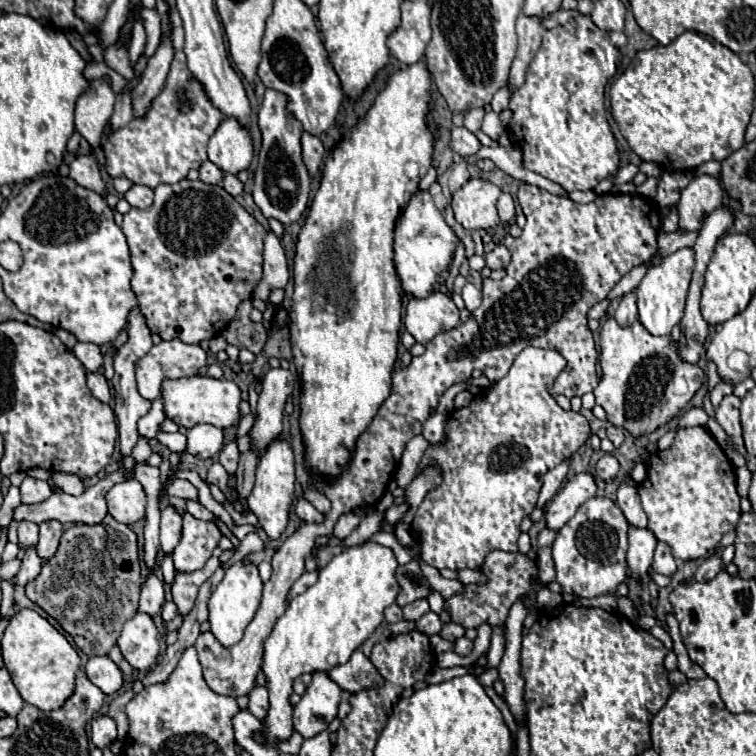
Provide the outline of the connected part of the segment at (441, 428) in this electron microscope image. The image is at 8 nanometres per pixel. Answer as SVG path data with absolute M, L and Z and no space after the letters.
M434 413L426 423L424 423L424 431L422 435L426 437L428 443L436 445L436 443L442 443L444 437L446 437L446 415L442 413Z

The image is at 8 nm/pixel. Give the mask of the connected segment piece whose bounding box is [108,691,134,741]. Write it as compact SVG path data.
M126 691L122 695L118 695L112 703L110 703L110 709L108 709L108 715L114 717L116 725L118 725L118 741L124 741L126 735L128 735L128 717L126 717L126 711L124 707L128 705L128 701L134 697L132 691Z

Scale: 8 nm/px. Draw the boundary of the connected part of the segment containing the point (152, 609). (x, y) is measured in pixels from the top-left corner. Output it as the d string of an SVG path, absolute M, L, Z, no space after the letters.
M150 573L142 585L138 611L148 613L150 617L156 617L162 611L162 605L164 605L164 587L158 581L158 577L154 573Z

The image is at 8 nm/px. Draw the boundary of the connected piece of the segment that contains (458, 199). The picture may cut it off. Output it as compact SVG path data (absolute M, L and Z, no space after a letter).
M470 179L452 197L456 221L466 229L492 229L500 223L496 203L500 189L484 179Z

